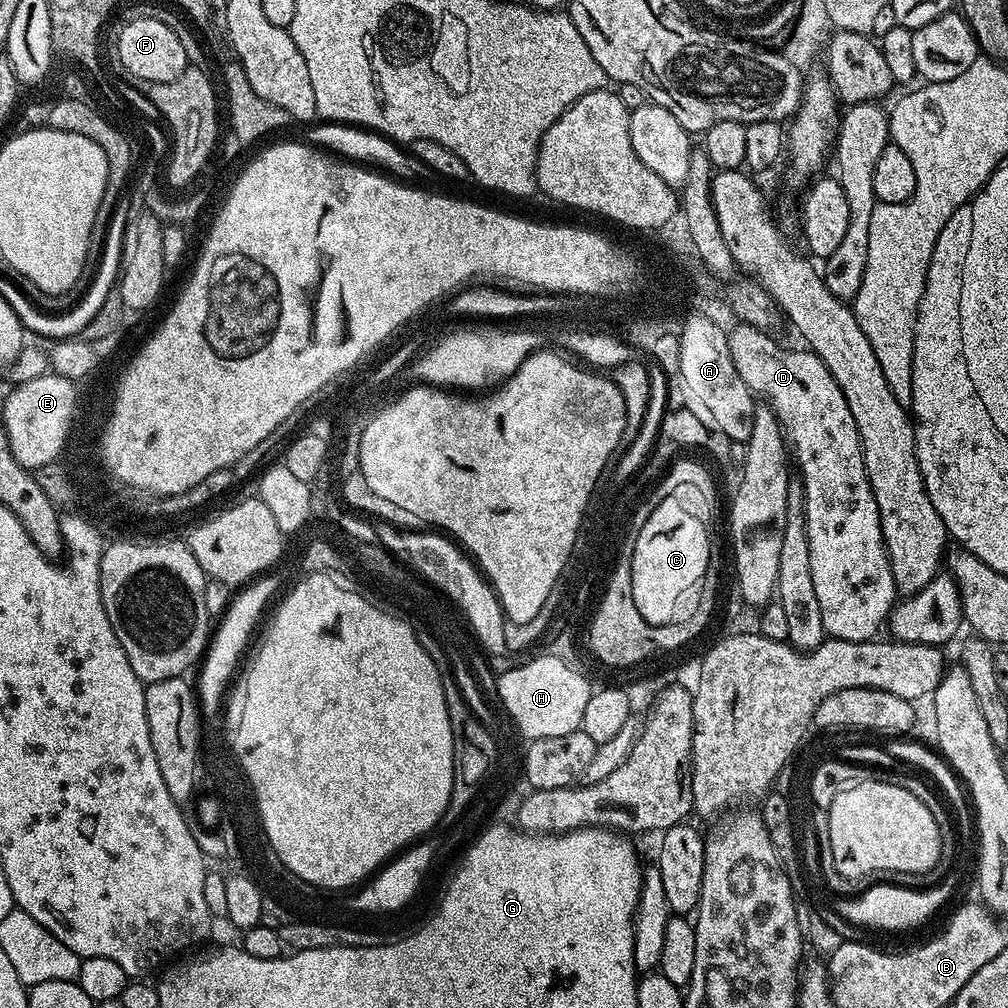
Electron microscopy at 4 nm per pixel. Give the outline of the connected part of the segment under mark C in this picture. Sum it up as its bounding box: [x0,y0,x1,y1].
[633,499,712,624]

